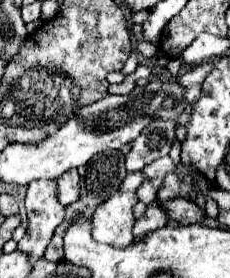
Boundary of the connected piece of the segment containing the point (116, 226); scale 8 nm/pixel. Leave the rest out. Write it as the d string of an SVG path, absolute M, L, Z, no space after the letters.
M139 171L129 173L121 183L119 191L101 203L93 213L91 235L97 243L107 243L113 247L127 247L133 243L133 205L137 203L135 189L141 185L143 177Z

